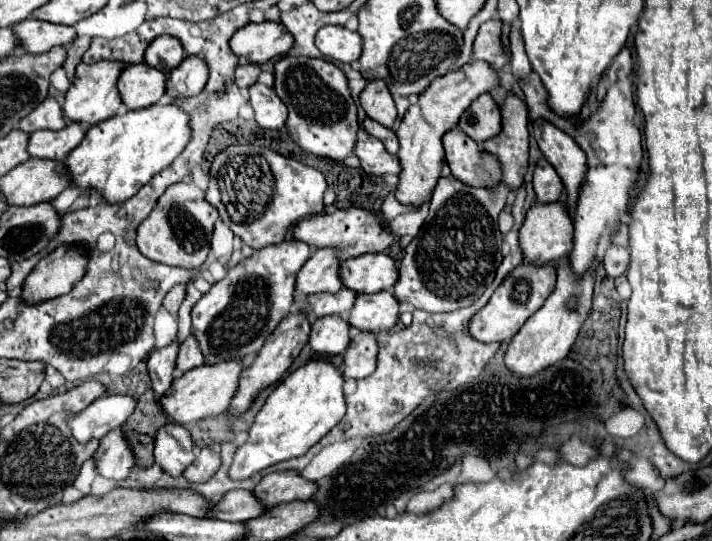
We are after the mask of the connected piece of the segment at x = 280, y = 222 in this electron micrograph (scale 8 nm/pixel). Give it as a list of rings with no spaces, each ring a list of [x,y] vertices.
[[[238,144],[222,150],[210,168],[210,186],[206,200],[216,206],[220,220],[238,236],[244,244],[260,250],[268,244],[278,244],[286,238],[286,232],[306,216],[320,214],[324,210],[322,196],[326,190],[324,174],[298,160],[280,156],[268,148]]]

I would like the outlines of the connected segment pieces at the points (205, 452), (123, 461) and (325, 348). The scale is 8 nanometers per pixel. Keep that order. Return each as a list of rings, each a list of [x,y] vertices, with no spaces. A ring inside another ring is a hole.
[[[200,448],[196,460],[184,470],[184,478],[188,482],[208,482],[220,468],[222,460],[210,448]]]
[[[116,428],[116,432],[108,432],[108,436],[100,440],[94,458],[98,474],[110,480],[126,478],[136,466],[136,454],[132,452],[132,448],[128,448],[128,440],[124,440],[122,428]]]
[[[324,316],[320,320],[314,320],[310,342],[312,350],[316,354],[340,354],[350,344],[350,328],[348,320],[340,316]]]

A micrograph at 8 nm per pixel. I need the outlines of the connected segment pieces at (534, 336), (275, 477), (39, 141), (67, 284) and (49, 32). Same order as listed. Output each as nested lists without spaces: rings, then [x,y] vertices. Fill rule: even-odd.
[[[564,262],[558,264],[558,280],[556,280],[554,292],[548,296],[544,306],[532,318],[528,318],[528,322],[518,330],[518,334],[512,338],[512,342],[506,348],[504,362],[512,374],[528,378],[528,376],[534,376],[534,374],[546,370],[548,366],[556,364],[558,360],[566,358],[566,354],[570,352],[570,348],[578,336],[578,330],[580,330],[586,314],[592,308],[592,286],[594,286],[592,274],[578,276],[570,270],[568,264],[564,264]],[[570,296],[578,296],[578,310],[568,310],[564,306],[564,302]]]
[[[288,470],[288,472],[274,472],[264,476],[252,492],[256,492],[256,498],[268,510],[288,500],[310,500],[312,494],[316,492],[316,484],[304,480],[298,472]]]
[[[66,124],[66,128],[54,130],[40,130],[30,136],[28,152],[34,158],[50,158],[50,160],[64,160],[68,152],[72,152],[80,140],[84,138],[88,124]]]
[[[64,244],[34,266],[30,276],[24,280],[22,298],[34,304],[66,294],[76,282],[80,282],[84,268],[88,268],[88,254],[84,248]]]
[[[28,18],[20,24],[14,26],[16,36],[22,42],[22,48],[32,54],[48,52],[52,46],[64,46],[76,40],[76,28],[74,26],[58,26],[58,24],[48,24],[44,20]]]

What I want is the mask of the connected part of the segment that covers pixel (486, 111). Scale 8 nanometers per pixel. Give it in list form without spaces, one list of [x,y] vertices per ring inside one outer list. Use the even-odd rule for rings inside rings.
[[[490,94],[478,96],[462,114],[458,128],[476,142],[484,142],[490,136],[500,134],[500,106]]]

